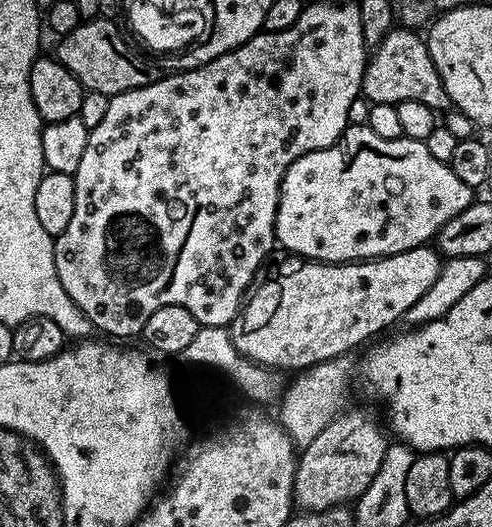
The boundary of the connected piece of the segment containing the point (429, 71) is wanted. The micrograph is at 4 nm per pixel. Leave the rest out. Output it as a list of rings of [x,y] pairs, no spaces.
[[[401,26],[395,27],[369,53],[366,73],[362,79],[363,97],[367,96],[371,105],[399,104],[400,102],[424,102],[424,106],[435,110],[451,107],[450,96],[444,90],[444,82],[432,62],[425,39],[417,31]]]

